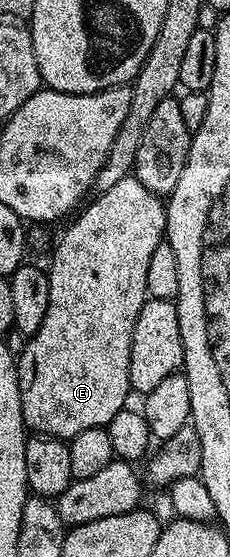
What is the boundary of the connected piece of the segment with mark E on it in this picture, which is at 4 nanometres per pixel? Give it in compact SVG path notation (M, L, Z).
M134 175L118 179L118 183L114 183L114 187L110 187L110 191L93 196L79 210L79 213L80 218L61 235L60 242L57 243L56 250L52 253L52 266L47 266L46 269L50 283L50 303L46 307L46 319L42 319L42 327L38 327L34 336L27 338L24 350L18 354L16 363L25 426L33 434L61 439L70 439L90 427L108 426L110 419L114 419L114 415L118 415L118 411L129 404L130 347L134 335L134 323L142 311L144 302L149 300L148 288L146 287L146 270L150 264L150 255L154 255L154 247L158 247L158 243L165 240L168 227L168 210L161 194L142 187L142 183Z

